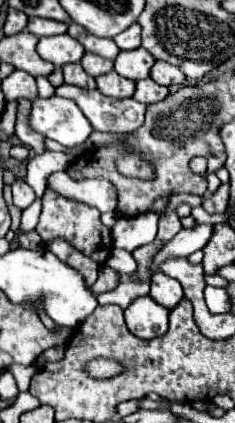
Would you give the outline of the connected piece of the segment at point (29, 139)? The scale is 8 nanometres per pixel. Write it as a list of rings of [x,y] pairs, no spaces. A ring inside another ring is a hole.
[[[18,100],[18,110],[16,110],[16,136],[20,138],[22,144],[26,144],[28,148],[32,148],[36,154],[42,154],[46,150],[44,148],[44,138],[40,138],[40,134],[36,134],[28,126],[28,122],[26,122],[28,106],[30,106],[30,100]]]

